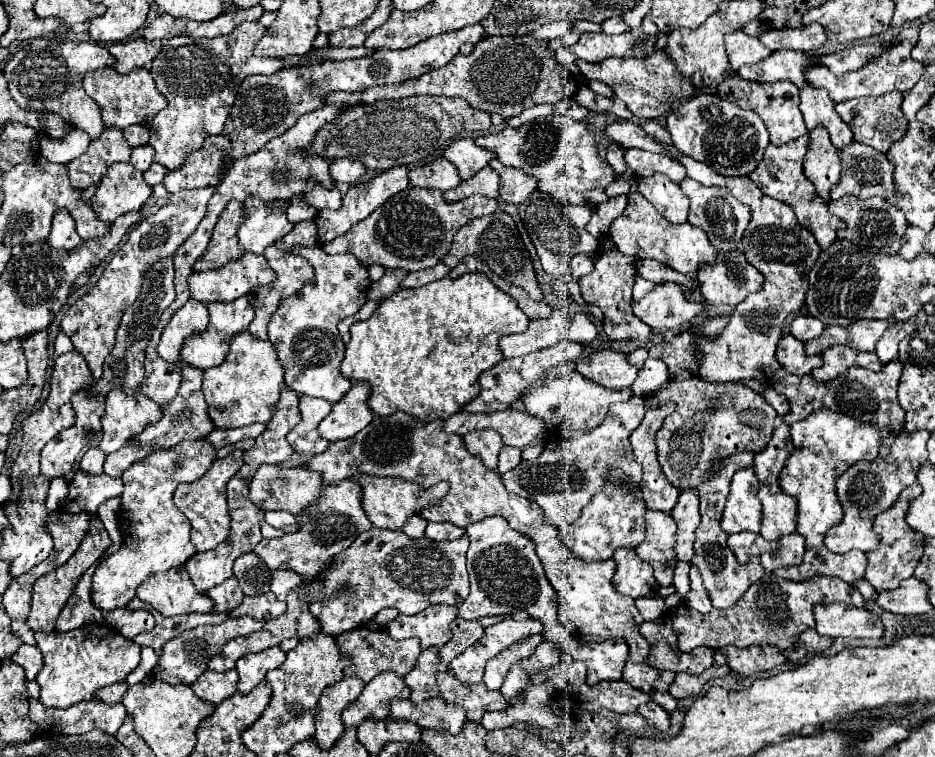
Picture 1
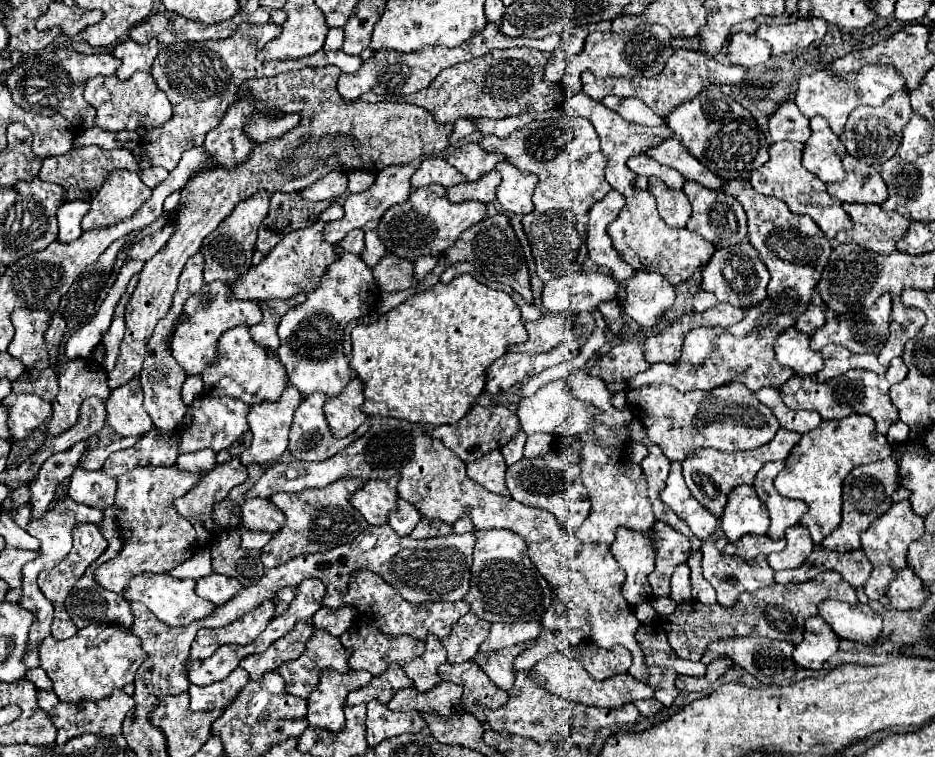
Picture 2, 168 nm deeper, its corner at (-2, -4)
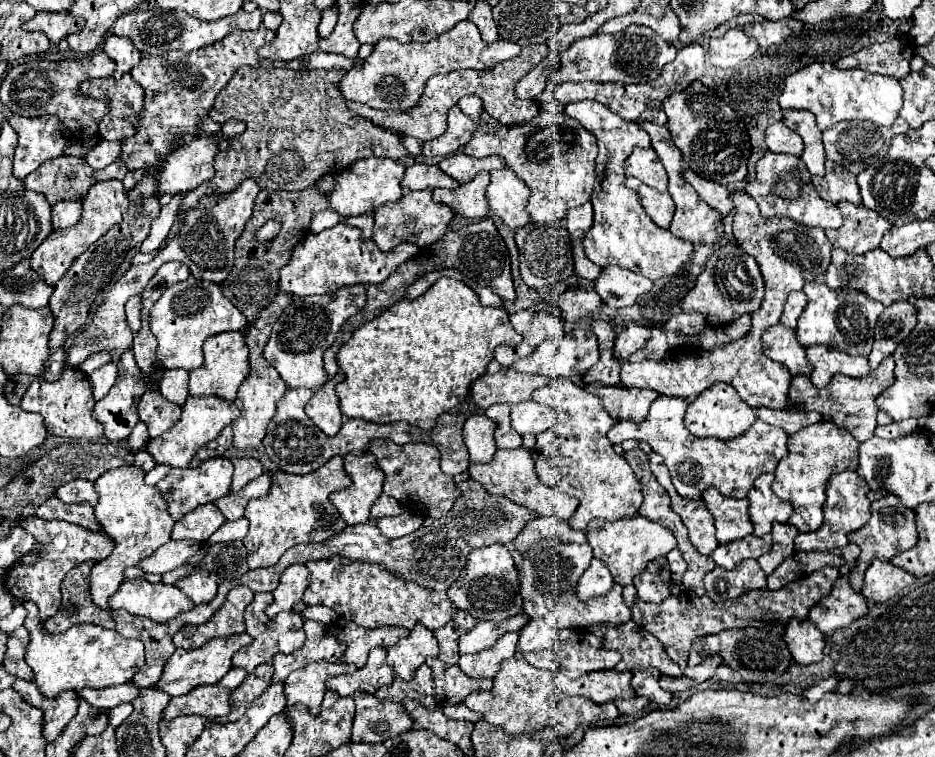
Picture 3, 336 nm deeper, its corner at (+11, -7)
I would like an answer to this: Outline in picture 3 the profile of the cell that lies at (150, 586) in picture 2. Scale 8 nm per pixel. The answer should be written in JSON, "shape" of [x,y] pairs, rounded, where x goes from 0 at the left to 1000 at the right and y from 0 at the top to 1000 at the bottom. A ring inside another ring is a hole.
{"shape":[[[145,764],[128,771],[124,785],[118,790],[118,803],[133,803],[139,811],[160,814],[163,819],[178,822],[190,808],[201,808],[203,803],[207,803],[207,795],[188,774],[173,769],[163,771],[154,764]]]}

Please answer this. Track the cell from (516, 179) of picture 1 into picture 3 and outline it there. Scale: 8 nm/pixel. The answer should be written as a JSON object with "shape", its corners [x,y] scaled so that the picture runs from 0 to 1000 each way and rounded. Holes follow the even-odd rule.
{"shape":[[[545,222],[524,227],[524,246],[520,251],[524,277],[545,301],[558,301],[567,293],[563,283],[563,269],[567,262],[567,251],[550,232]]]}

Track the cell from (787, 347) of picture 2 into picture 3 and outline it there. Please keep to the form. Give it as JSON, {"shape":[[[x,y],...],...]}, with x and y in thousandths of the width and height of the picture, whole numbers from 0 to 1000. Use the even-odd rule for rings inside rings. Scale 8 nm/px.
{"shape":[[[830,428],[815,441],[817,468],[836,481],[847,497],[864,497],[868,491],[868,481],[862,473],[860,457],[851,449],[851,436],[839,428]]]}

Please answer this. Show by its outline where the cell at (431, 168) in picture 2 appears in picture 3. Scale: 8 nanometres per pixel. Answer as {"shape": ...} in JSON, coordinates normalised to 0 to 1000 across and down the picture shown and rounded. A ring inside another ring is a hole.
{"shape":[[[441,217],[439,222],[434,222],[432,235],[430,235],[430,251],[451,251],[451,248],[490,248],[492,243],[481,235],[479,230],[475,230],[468,219],[460,219],[460,217]]]}

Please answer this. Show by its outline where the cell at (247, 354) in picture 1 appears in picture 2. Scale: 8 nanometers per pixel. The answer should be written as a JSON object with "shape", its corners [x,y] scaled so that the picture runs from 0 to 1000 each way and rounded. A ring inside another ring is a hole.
{"shape":[[[249,432],[245,437],[241,437],[234,445],[234,469],[232,469],[232,480],[226,482],[224,487],[217,490],[217,519],[224,524],[249,524],[249,527],[258,527],[264,535],[275,535],[279,530],[298,530],[298,524],[303,522],[303,517],[307,514],[307,493],[303,480],[298,477],[296,466],[290,466],[290,461],[275,456],[268,443],[266,443],[266,432]]]}

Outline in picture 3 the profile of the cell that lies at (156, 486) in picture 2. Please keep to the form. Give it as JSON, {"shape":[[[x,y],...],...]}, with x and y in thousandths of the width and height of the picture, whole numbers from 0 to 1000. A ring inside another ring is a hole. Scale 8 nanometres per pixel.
{"shape":[[[130,616],[111,624],[107,631],[101,634],[101,647],[105,650],[105,666],[101,668],[101,679],[109,692],[109,700],[124,716],[124,724],[113,740],[98,748],[96,782],[103,801],[118,806],[116,793],[130,771],[133,750],[148,745],[152,737],[165,732],[173,719],[182,716],[186,687],[180,679],[178,663],[173,661],[171,650],[165,642],[154,639],[154,624],[145,616]]]}

